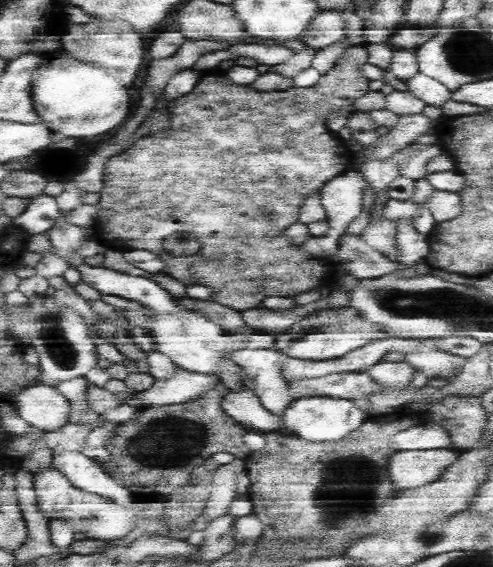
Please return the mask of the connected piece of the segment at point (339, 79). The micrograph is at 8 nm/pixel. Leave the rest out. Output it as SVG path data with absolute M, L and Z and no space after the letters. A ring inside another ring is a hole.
M347 48L337 64L313 88L251 92L247 90L247 86L233 88L233 84L225 84L221 76L209 76L209 80L201 80L201 84L197 84L193 92L177 96L175 100L167 100L169 128L165 128L163 132L153 132L151 136L147 134L145 138L137 140L137 144L133 144L129 154L125 152L107 160L105 190L99 192L101 202L97 204L99 216L95 220L93 238L97 242L109 244L109 250L121 248L123 254L129 252L129 248L157 252L157 256L167 262L173 278L179 274L185 276L187 282L191 282L189 268L193 266L193 256L175 258L165 252L165 246L159 244L169 240L169 236L185 236L185 232L193 234L199 244L213 246L213 252L201 252L205 258L209 258L209 254L217 254L217 260L227 260L231 264L231 268L225 268L221 272L221 280L227 280L231 276L233 280L247 278L251 282L251 310L261 310L267 296L295 298L295 294L309 292L309 288L315 288L329 274L329 260L307 256L301 246L295 246L285 238L285 230L291 224L299 222L303 206L301 200L309 198L309 192L315 192L329 180L347 174L355 168L357 162L357 154L345 146L347 140L341 140L335 132L329 132L325 128L321 120L321 112L325 112L325 108L309 106L323 102L323 98L361 98L371 92L371 80L363 76L361 70L367 64L367 56L367 48ZM265 152L273 152L273 172L257 172L257 168L253 168L253 160L261 160Z

